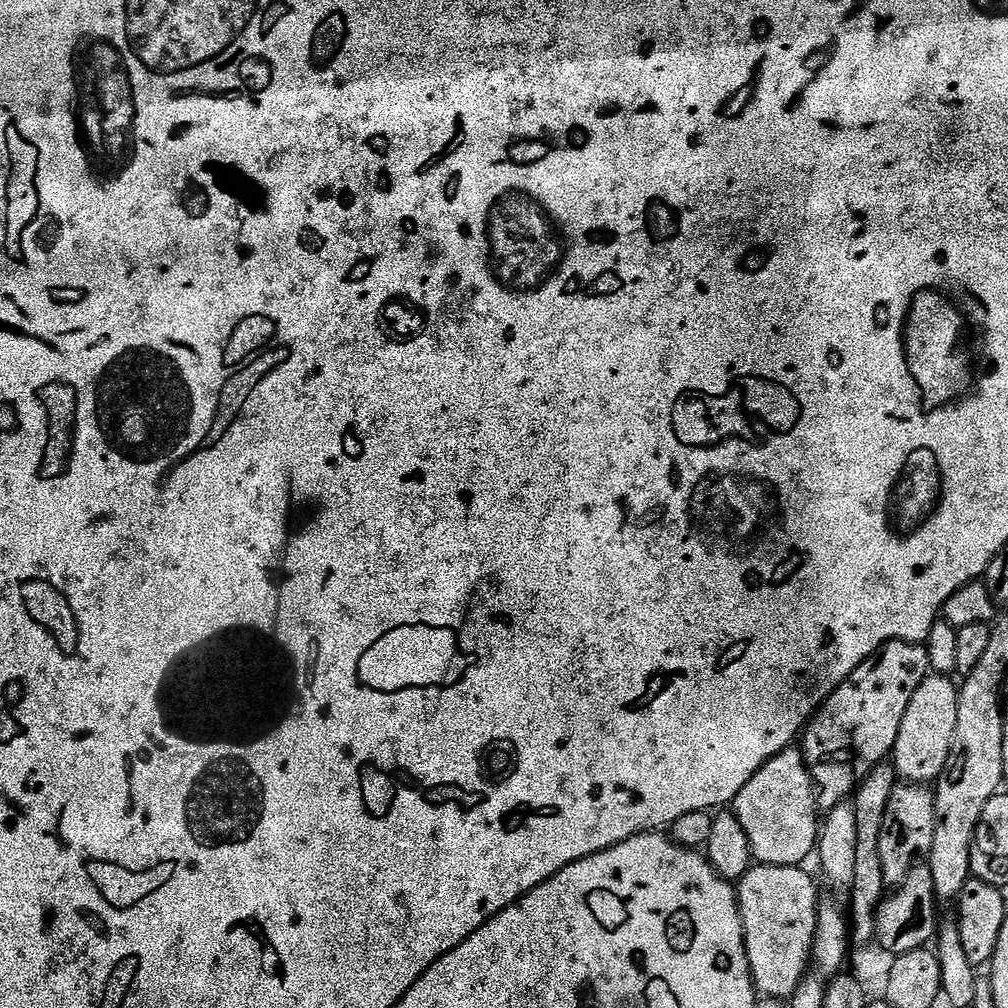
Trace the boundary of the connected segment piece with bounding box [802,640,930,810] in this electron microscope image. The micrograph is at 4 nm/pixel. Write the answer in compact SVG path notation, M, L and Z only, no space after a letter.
M901 640L886 642L830 698L818 709L815 716L808 721L803 733L802 751L808 773L816 789L816 807L820 810L831 810L843 800L848 799L856 791L865 778L874 770L874 766L885 763L891 757L892 747L898 738L898 730L902 727L902 717L906 714L906 706L910 706L910 698L914 698L914 690L922 686L922 682L930 674L928 666L928 650L924 644L911 644Z

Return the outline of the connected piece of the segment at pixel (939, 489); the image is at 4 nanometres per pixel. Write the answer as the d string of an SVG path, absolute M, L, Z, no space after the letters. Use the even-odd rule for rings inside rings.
M912 448L912 452L904 456L904 464L900 464L900 472L896 472L892 488L888 488L888 504L884 504L884 532L892 532L896 540L912 540L912 536L928 532L928 524L940 516L940 504L944 504L944 464L940 464L940 452L932 452L932 448Z

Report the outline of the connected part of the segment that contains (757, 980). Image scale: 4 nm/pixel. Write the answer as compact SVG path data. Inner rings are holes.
M756 864L735 885L752 983L764 998L790 998L798 983L796 968L803 969L810 960L818 899L816 884L804 870L800 866Z

